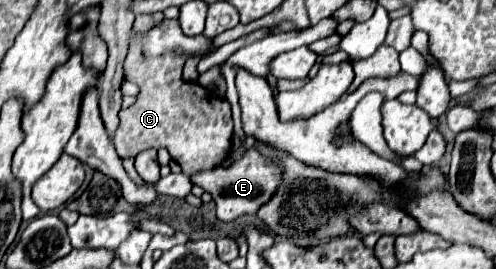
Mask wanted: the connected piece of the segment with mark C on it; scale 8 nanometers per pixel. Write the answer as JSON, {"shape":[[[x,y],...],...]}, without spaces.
{"shape":[[[138,42],[130,44],[124,60],[124,78],[140,88],[136,102],[120,110],[120,126],[112,138],[120,158],[134,158],[146,148],[166,148],[182,168],[184,176],[212,170],[222,166],[232,150],[232,108],[226,98],[220,98],[214,90],[206,90],[196,82],[182,78],[184,56],[176,52],[162,54],[158,58],[142,58]]]}

